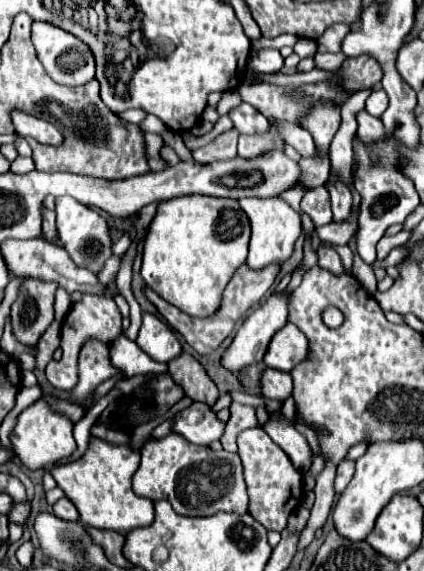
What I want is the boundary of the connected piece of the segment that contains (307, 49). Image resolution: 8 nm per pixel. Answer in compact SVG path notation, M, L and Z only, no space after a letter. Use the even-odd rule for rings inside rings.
M300 39L293 47L293 50L300 58L306 58L316 53L317 44L312 39Z

